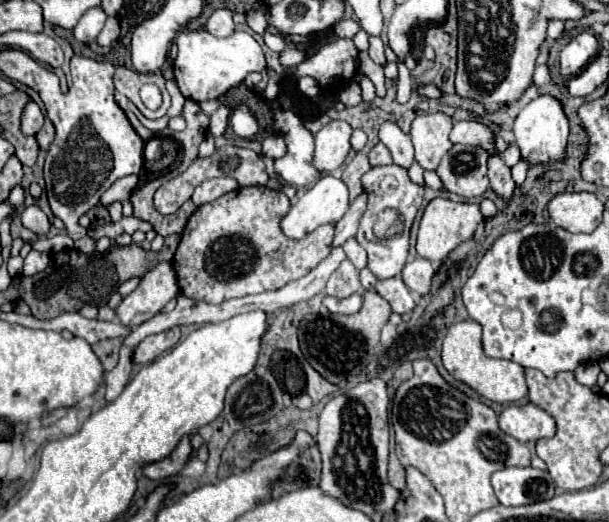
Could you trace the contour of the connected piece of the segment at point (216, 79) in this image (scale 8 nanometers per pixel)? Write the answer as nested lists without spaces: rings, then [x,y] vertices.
[[[182,30],[176,36],[176,46],[178,56],[174,60],[174,76],[180,92],[194,102],[220,98],[230,88],[242,84],[250,72],[262,72],[266,68],[262,48],[248,32],[234,32],[228,38],[218,38],[208,30]]]

